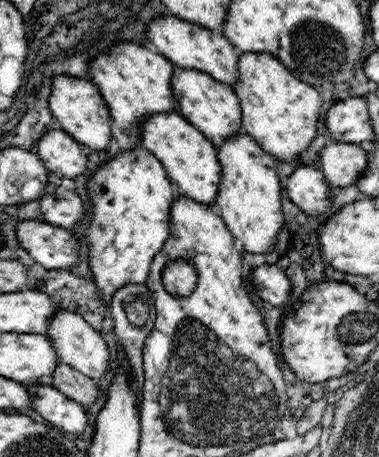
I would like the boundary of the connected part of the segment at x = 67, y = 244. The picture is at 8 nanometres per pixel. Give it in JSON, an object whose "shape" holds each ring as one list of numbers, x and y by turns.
{"shape":[[20,221,18,240,22,248,44,268,72,270,78,266,80,241,68,229,44,221]]}

